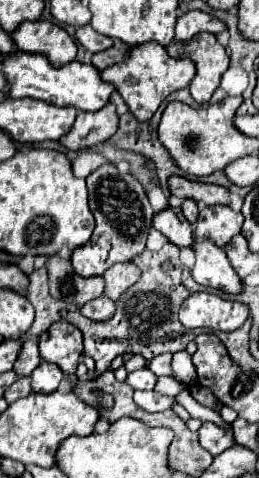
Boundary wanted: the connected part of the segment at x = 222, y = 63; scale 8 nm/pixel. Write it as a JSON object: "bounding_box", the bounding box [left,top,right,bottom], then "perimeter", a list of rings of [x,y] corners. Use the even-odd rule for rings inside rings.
{"bounding_box":[166,33,229,103],"perimeter":[[[211,33],[195,35],[189,43],[175,41],[166,48],[173,58],[189,57],[197,65],[197,75],[189,85],[189,91],[197,103],[207,103],[213,91],[219,87],[221,75],[229,67],[229,55]]]}

